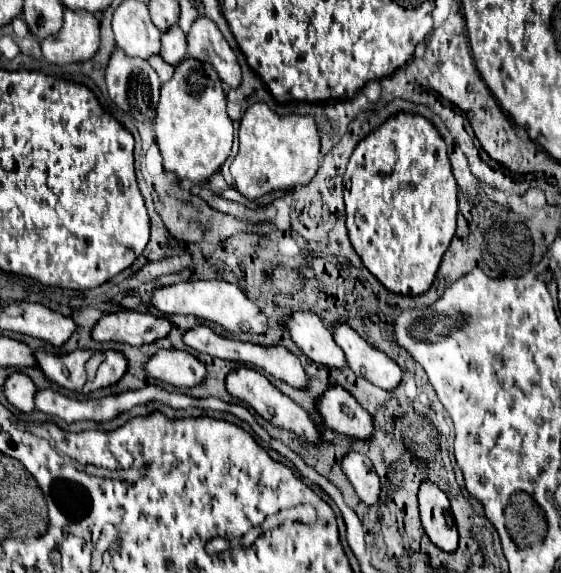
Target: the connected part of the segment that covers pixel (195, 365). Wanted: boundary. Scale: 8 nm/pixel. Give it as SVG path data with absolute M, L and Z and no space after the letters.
M159 350L145 364L145 370L151 378L177 388L193 388L207 378L207 366L189 352L179 350Z

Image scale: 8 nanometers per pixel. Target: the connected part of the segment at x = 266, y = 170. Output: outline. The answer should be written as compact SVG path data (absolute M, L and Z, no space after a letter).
M265 102L249 106L239 126L239 154L231 164L235 188L249 200L261 198L273 190L305 186L319 168L319 134L311 116L279 116Z

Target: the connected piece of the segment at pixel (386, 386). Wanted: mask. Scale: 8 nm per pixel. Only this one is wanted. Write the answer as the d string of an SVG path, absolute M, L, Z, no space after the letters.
M337 324L333 328L335 342L341 346L347 358L347 366L357 374L373 382L383 390L393 390L401 382L401 368L385 352L369 346L355 330L347 324Z

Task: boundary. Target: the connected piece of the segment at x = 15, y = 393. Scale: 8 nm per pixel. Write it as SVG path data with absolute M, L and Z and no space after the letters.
M15 372L9 376L9 380L5 382L5 394L7 400L19 410L19 412L33 412L35 410L35 394L37 388L33 384L33 380L23 374L23 372Z

